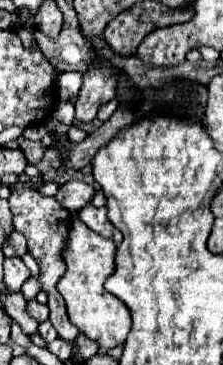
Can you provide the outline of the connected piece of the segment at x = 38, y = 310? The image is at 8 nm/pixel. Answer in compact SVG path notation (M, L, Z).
M36 300L28 302L28 314L36 320L36 322L44 322L48 320L48 308L44 304L38 304Z

